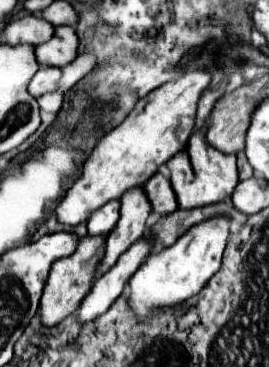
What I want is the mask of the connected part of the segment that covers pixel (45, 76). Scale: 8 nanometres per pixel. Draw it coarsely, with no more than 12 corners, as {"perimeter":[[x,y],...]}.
{"perimeter":[[41,66],[29,84],[39,98],[59,88],[61,70]]}

